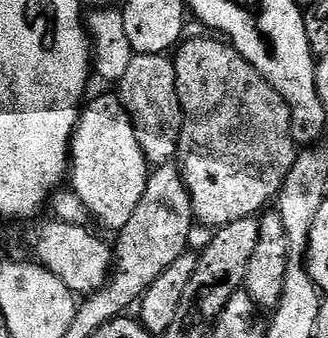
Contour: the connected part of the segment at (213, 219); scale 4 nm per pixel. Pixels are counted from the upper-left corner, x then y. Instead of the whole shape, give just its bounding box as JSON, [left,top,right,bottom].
[172,39,298,228]

